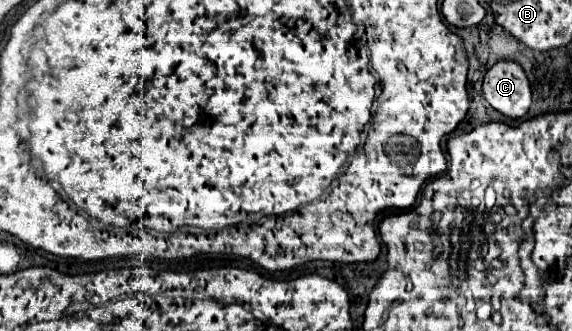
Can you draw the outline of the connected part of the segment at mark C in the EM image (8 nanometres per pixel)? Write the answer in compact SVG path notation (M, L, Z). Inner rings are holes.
M498 62L484 76L486 102L506 118L522 118L532 100L530 82L516 62Z

